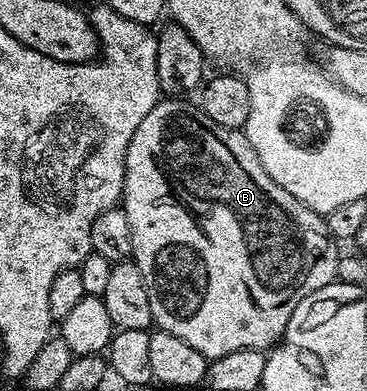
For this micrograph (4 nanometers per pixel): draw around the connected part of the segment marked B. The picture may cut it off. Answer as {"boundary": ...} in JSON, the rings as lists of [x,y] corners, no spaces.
{"boundary":[[[164,97],[150,113],[146,113],[142,125],[134,129],[134,137],[130,141],[130,149],[126,151],[126,173],[124,174],[124,194],[122,209],[126,213],[126,221],[130,221],[130,237],[132,238],[132,259],[142,273],[142,281],[146,281],[148,300],[152,310],[152,322],[161,331],[174,333],[174,337],[182,337],[186,345],[198,349],[209,361],[218,357],[226,357],[226,353],[238,353],[242,349],[271,348],[284,336],[286,325],[290,325],[290,317],[294,309],[298,309],[298,301],[310,297],[318,289],[337,282],[340,274],[341,256],[336,255],[337,240],[328,231],[325,216],[311,211],[305,203],[298,201],[282,185],[278,185],[262,169],[262,161],[258,161],[258,153],[254,153],[254,145],[244,135],[243,130],[226,129],[226,125],[218,125],[218,121],[210,121],[199,106],[192,107],[180,97]]]}

